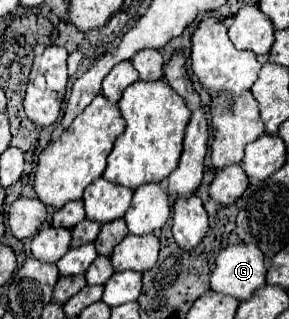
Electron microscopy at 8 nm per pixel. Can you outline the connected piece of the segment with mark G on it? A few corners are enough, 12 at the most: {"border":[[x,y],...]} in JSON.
{"border":[[253,244],[221,250],[211,290],[245,302],[265,286]]}

